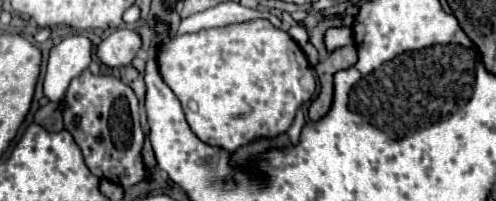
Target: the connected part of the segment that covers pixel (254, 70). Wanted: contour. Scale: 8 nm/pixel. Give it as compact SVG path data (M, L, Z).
M266 19L228 25L220 29L204 29L192 35L178 35L162 43L158 53L160 75L182 103L186 121L194 135L212 147L236 153L240 147L256 139L274 139L288 131L302 101L314 93L314 73L294 39L282 29L272 27Z

